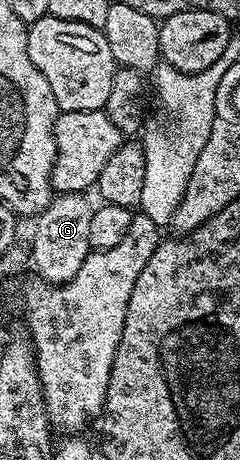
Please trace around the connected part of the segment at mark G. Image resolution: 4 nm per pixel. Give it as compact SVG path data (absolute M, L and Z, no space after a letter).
M62 193L53 196L51 204L35 218L36 230L32 233L32 261L36 264L39 280L49 285L65 285L78 273L78 267L88 258L92 249L90 243L90 219L92 218L93 202L87 201L84 193Z

